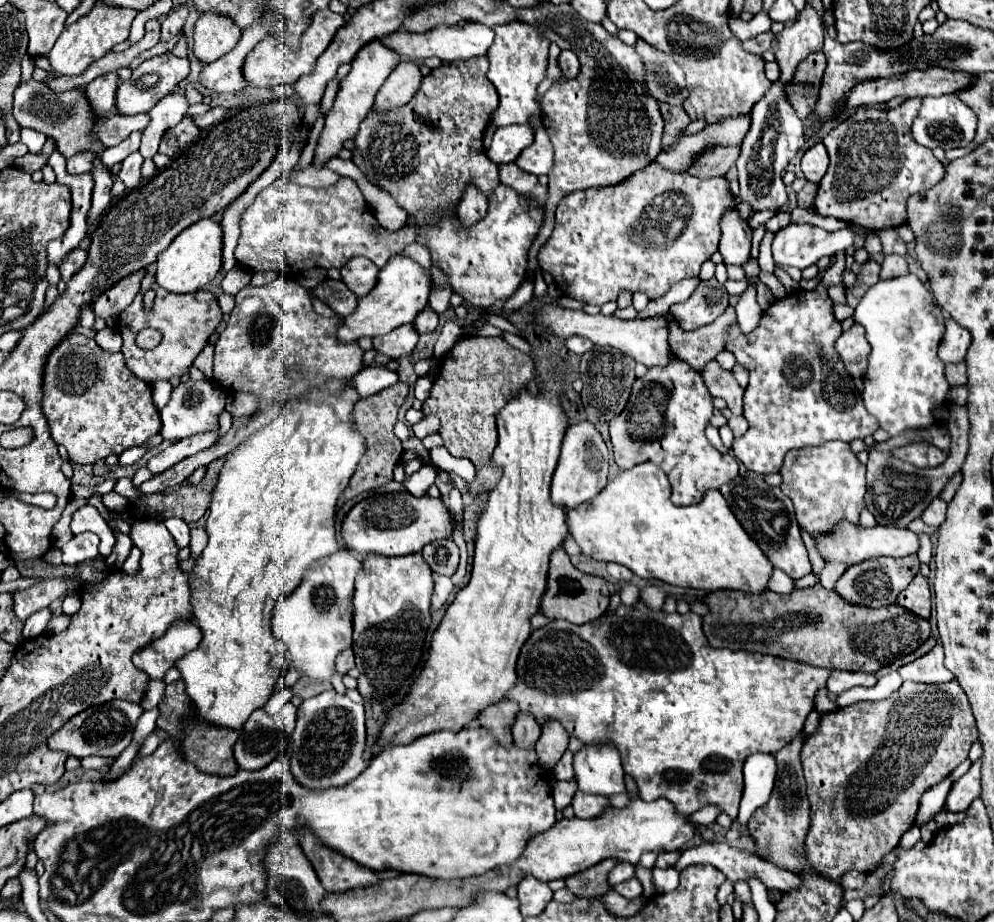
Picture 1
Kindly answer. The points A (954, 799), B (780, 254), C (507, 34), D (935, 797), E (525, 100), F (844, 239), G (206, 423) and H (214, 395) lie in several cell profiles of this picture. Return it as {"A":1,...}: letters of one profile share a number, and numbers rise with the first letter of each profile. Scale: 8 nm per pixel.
{"A":1,"B":2,"C":3,"D":4,"E":3,"F":2,"G":5,"H":5}

